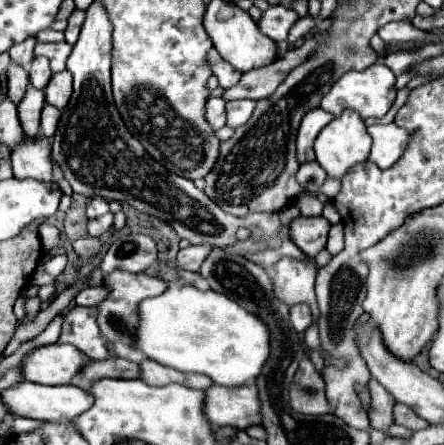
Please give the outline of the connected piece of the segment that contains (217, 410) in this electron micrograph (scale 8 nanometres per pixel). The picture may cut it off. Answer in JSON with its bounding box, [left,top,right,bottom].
[204,385,260,429]

